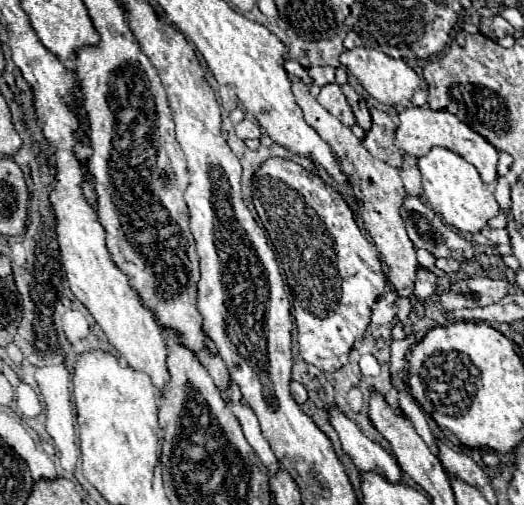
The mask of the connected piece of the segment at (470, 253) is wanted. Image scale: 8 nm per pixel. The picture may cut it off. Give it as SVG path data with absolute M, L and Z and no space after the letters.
M407 196L403 200L401 218L415 248L425 248L437 258L447 256L455 260L471 260L475 256L473 244L443 224L443 220L417 196Z

